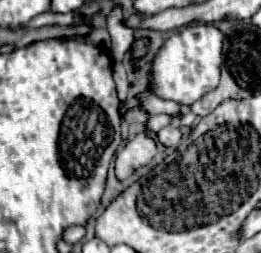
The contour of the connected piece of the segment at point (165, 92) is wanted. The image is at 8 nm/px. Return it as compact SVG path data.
M188 25L176 31L152 59L150 91L160 99L170 99L180 105L192 105L204 97L204 93L216 89L224 63L222 53L225 35L214 25Z

